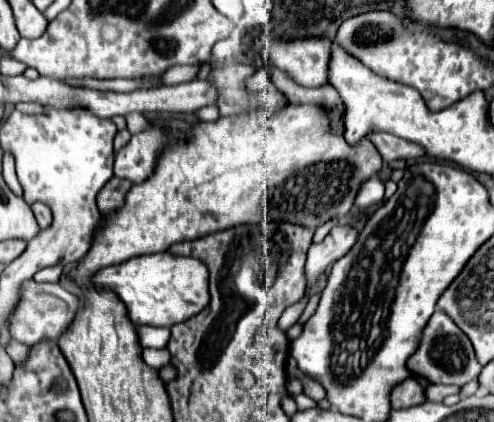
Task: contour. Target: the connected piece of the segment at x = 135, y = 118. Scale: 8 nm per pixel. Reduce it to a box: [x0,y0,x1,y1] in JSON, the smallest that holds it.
[126,114,150,134]

